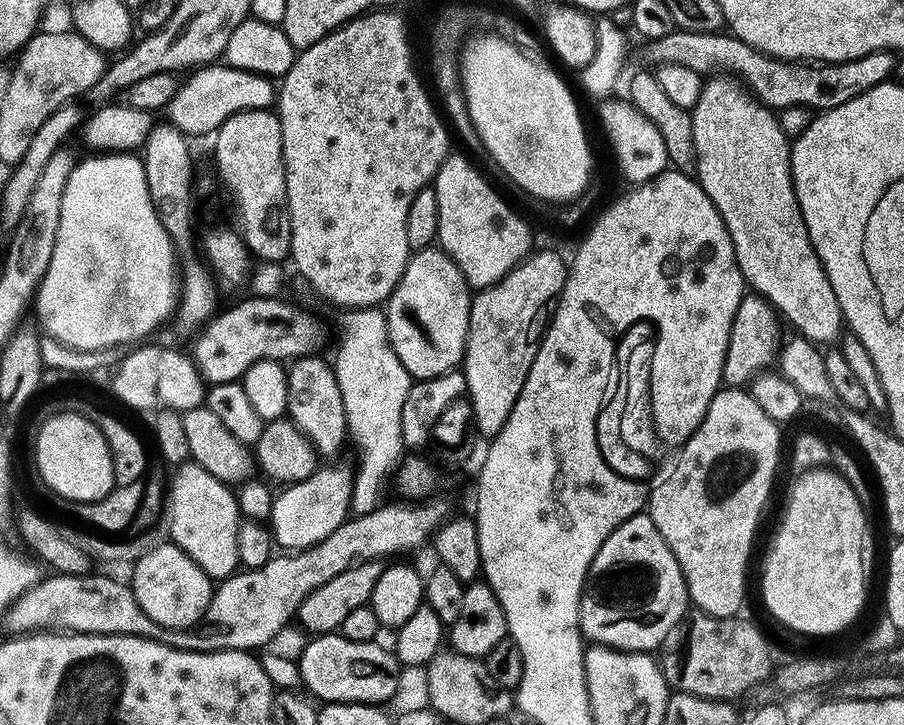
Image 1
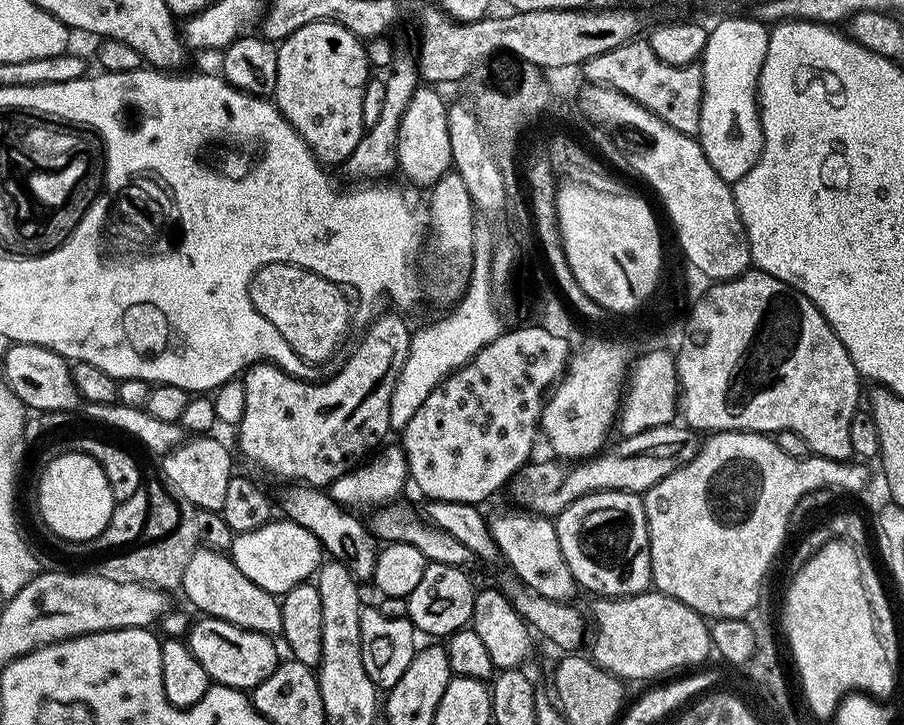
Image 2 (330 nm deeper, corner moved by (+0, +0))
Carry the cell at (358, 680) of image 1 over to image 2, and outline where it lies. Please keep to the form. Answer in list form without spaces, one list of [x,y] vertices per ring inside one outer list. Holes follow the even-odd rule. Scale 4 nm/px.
[[[204,616],[191,625],[186,635],[188,648],[198,658],[202,670],[206,670],[212,684],[221,684],[241,690],[257,688],[266,682],[282,663],[282,655],[276,649],[277,641],[261,632],[251,632],[213,616]]]

